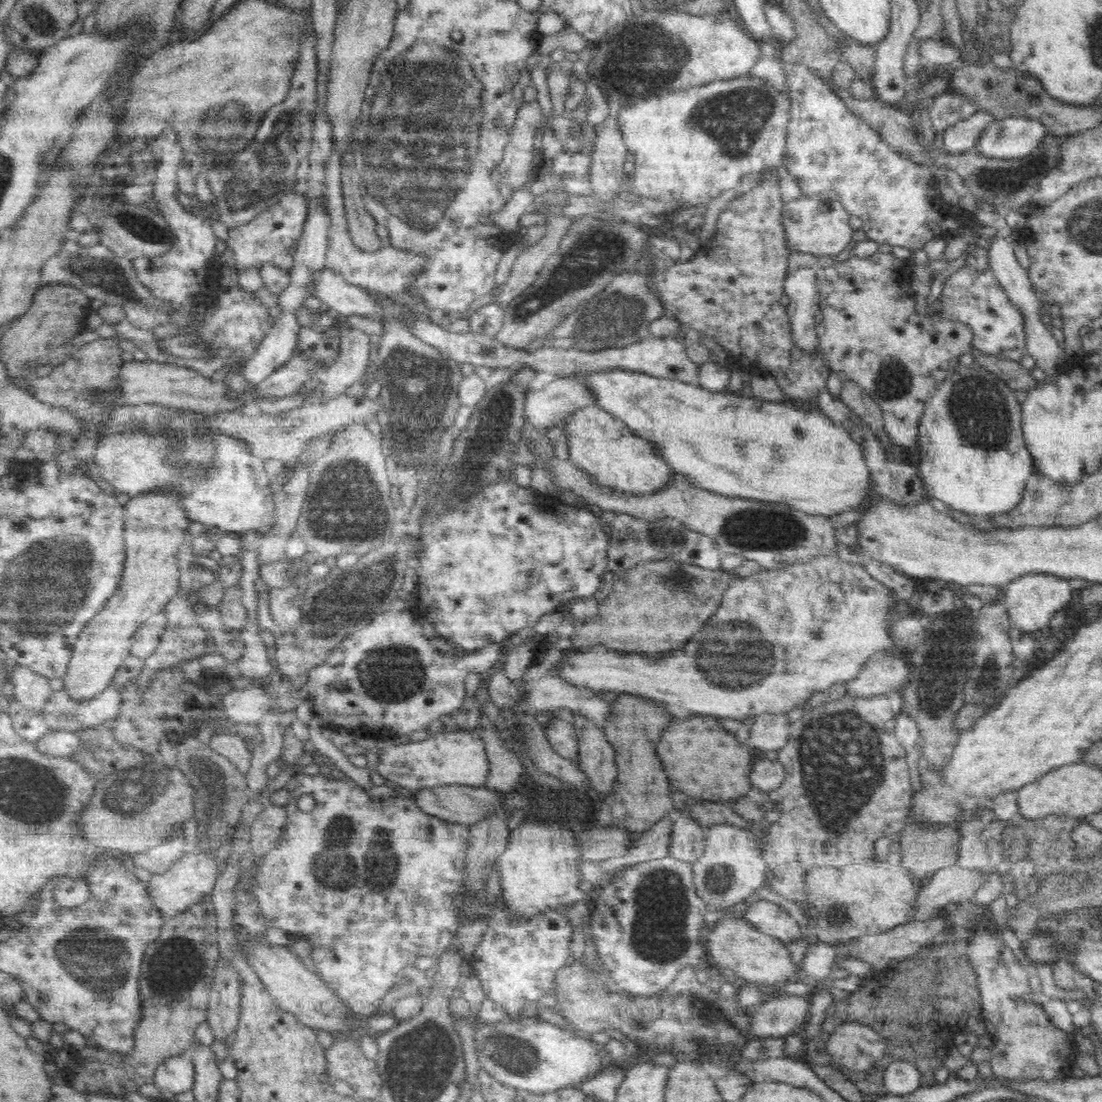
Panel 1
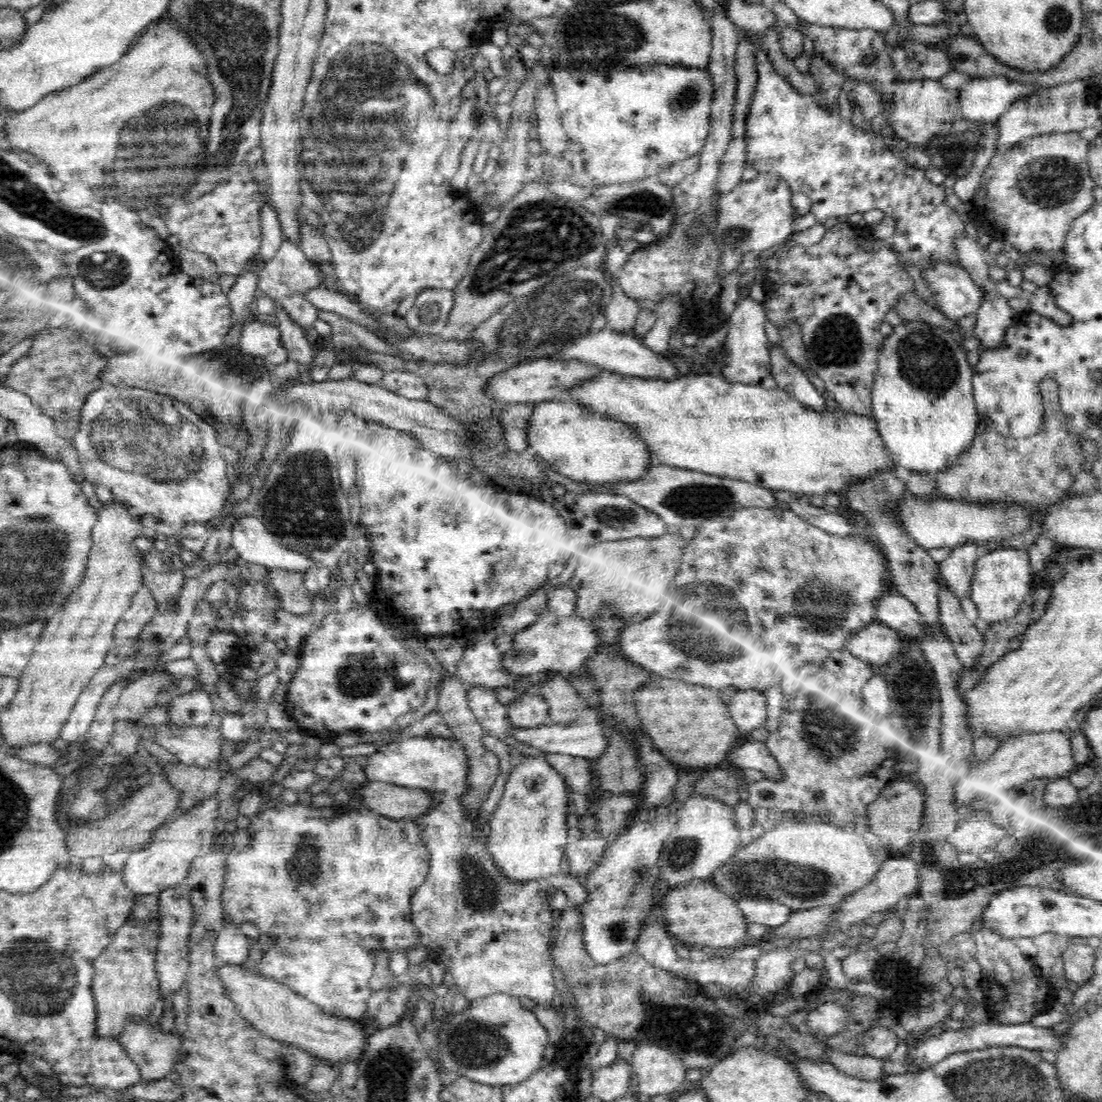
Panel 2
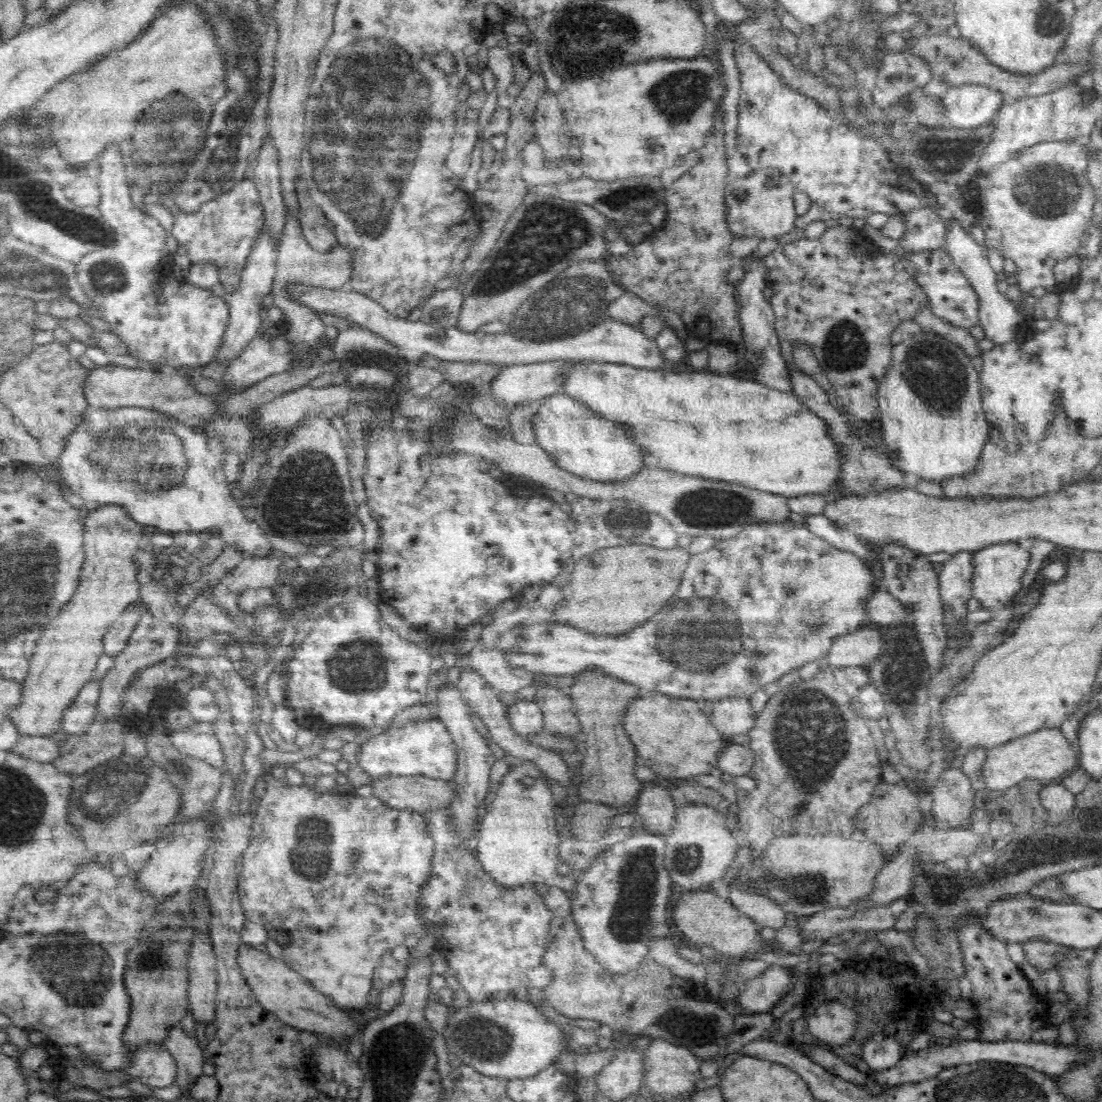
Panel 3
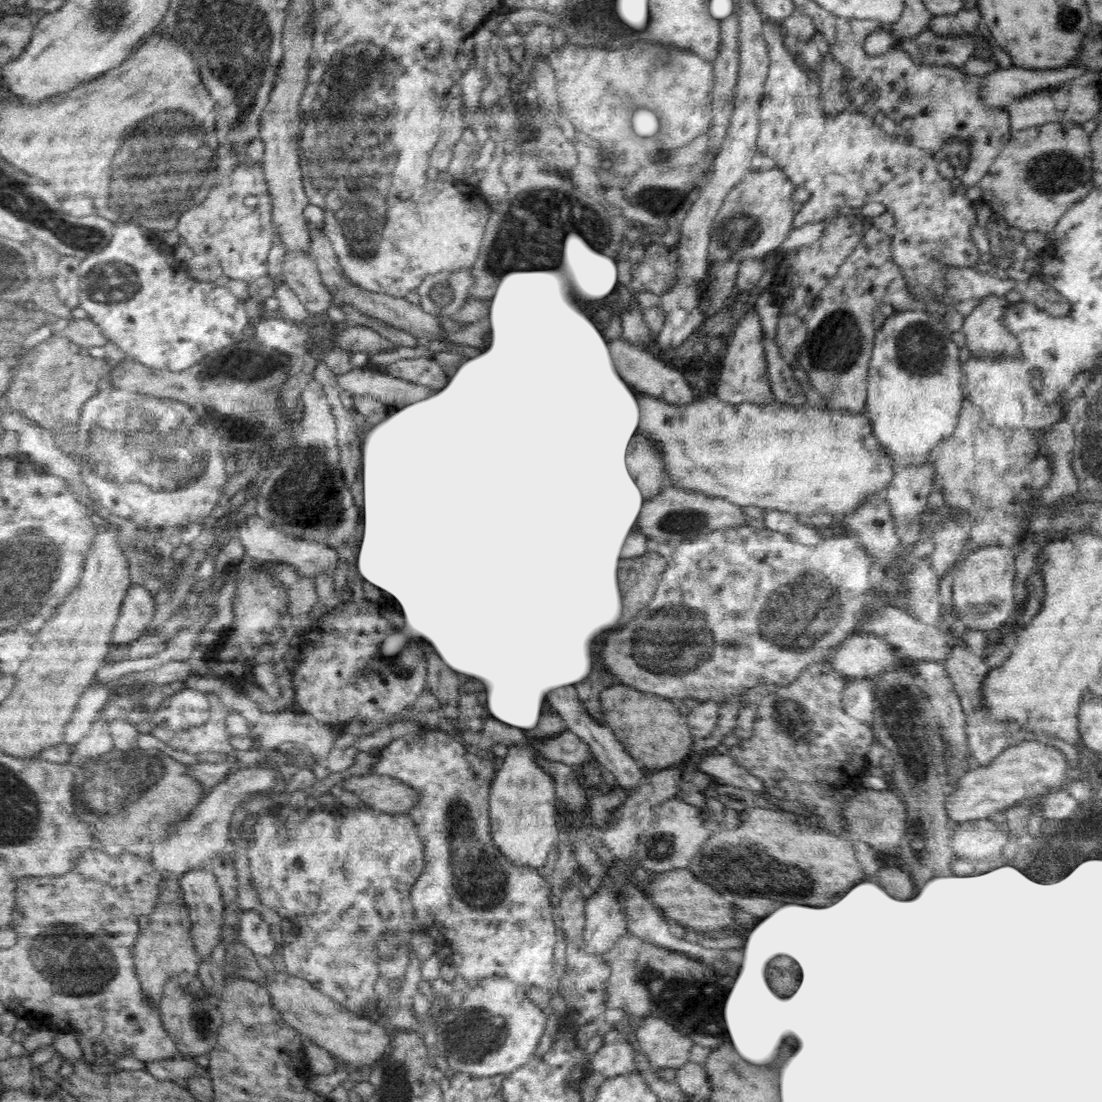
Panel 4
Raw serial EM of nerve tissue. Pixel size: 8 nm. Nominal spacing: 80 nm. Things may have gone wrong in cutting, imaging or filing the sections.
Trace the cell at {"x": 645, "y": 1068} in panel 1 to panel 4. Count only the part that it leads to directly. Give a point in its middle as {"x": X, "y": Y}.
{"x": 615, "y": 1059}

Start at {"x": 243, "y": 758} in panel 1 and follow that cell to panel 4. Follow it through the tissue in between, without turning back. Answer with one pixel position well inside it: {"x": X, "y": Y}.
{"x": 212, "y": 739}

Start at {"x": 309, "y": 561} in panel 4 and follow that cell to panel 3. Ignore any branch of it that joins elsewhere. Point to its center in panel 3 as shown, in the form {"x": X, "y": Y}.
{"x": 165, "y": 475}

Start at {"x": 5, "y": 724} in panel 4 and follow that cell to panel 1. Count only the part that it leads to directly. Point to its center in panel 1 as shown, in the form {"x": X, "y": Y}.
{"x": 155, "y": 525}

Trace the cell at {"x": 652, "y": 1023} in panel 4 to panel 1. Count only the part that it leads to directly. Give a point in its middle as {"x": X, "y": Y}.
{"x": 693, "y": 1097}

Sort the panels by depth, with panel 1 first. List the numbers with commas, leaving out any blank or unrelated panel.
1, 3, 2, 4

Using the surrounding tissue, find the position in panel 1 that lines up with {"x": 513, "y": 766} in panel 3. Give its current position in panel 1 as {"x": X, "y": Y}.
{"x": 542, "y": 778}

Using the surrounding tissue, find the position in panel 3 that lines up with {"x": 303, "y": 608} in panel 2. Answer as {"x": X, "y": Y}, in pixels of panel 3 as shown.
{"x": 302, "y": 601}

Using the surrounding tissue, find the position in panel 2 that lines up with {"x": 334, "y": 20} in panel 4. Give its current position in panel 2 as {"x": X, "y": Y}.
{"x": 338, "y": 20}

